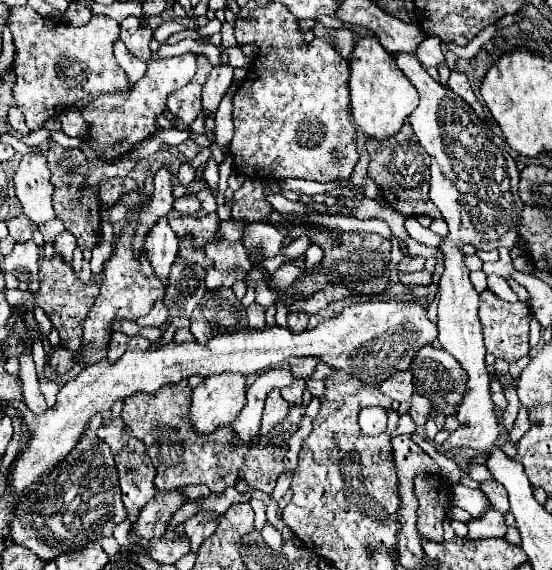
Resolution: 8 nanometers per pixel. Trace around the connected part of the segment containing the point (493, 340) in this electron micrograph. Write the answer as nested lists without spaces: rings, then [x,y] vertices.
[[[483,291],[480,295],[480,307],[478,315],[483,327],[483,335],[486,337],[486,349],[488,353],[492,353],[494,357],[500,357],[508,363],[518,361],[520,357],[528,355],[530,345],[528,345],[528,327],[530,327],[530,319],[532,319],[532,311],[528,307],[528,303],[506,303],[502,299],[498,299],[492,291]]]

